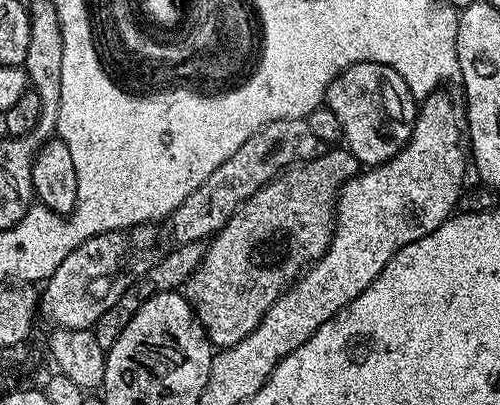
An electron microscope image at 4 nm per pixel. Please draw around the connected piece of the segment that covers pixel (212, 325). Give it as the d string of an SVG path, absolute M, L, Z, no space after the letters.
M328 148L322 156L318 156L309 162L300 162L296 166L292 166L289 170L283 170L274 180L270 180L258 192L254 192L254 196L247 198L234 213L226 220L226 224L215 234L211 235L210 241L205 245L204 255L198 264L196 271L191 274L188 281L182 287L182 293L188 299L188 303L192 305L192 310L196 314L198 321L204 325L209 342L213 347L223 348L233 346L254 332L254 328L258 328L258 324L262 320L262 316L274 304L274 300L278 300L278 296L282 296L285 290L312 265L318 261L321 256L327 252L328 245L332 242L332 227L336 220L336 197L340 195L340 189L343 188L345 182L350 181L355 174L361 173L362 167L360 161L353 156L347 148Z

